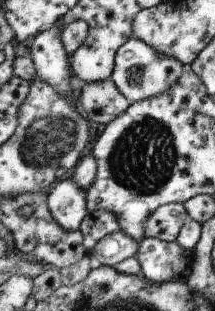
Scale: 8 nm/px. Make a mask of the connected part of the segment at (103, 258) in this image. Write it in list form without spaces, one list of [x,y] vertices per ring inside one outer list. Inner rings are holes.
[[[112,232],[106,234],[93,249],[92,259],[95,259],[95,263],[99,266],[106,265],[113,267],[122,262],[122,260],[128,257],[134,257],[136,254],[138,244],[135,240],[132,240],[130,236],[120,232]]]

